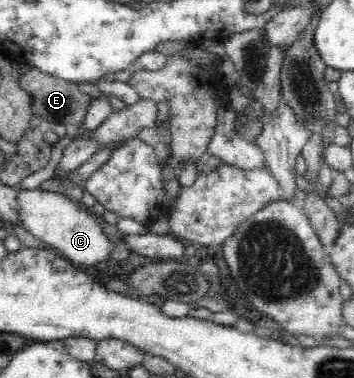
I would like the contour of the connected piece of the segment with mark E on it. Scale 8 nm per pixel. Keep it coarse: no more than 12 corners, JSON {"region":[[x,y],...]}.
{"region":[[35,68],[18,83],[44,127],[79,126],[90,97]]}

